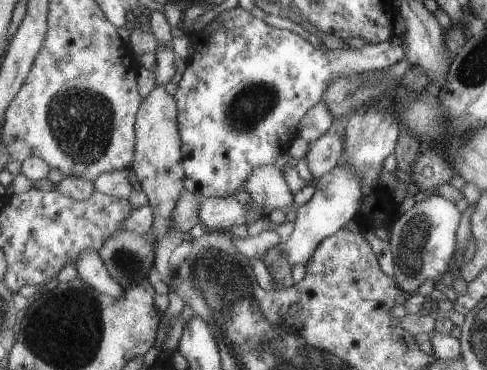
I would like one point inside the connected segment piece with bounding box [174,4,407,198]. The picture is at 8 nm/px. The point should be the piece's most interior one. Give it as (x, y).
(241, 101)

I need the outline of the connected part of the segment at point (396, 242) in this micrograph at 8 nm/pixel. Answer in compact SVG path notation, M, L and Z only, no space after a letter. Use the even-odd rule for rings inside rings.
M439 194L418 198L415 204L393 224L389 232L389 242L393 253L394 274L401 290L415 292L425 280L439 280L452 265L457 248L457 228L461 222L461 212L455 203L445 200Z

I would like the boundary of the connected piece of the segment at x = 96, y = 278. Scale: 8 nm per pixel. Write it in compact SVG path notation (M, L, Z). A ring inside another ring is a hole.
M99 250L83 252L75 266L77 275L81 276L87 284L91 284L91 288L95 288L95 290L99 290L103 294L115 296L115 298L123 298L125 296L125 288L107 270Z

